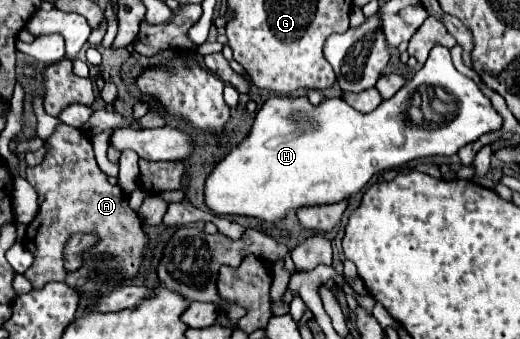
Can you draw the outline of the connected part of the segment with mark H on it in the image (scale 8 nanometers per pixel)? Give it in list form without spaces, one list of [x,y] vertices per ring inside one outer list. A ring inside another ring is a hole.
[[[435,46],[425,66],[397,92],[371,114],[351,108],[345,100],[331,98],[315,108],[303,98],[269,98],[257,112],[251,134],[233,148],[223,162],[215,166],[205,182],[205,202],[215,214],[253,216],[265,222],[281,220],[287,212],[313,204],[335,204],[349,198],[373,178],[373,174],[397,168],[415,158],[453,156],[465,144],[479,140],[483,134],[501,130],[503,118],[493,108],[489,96],[481,92],[477,82],[455,70],[449,50]],[[415,96],[421,96],[419,110],[409,110]]]

